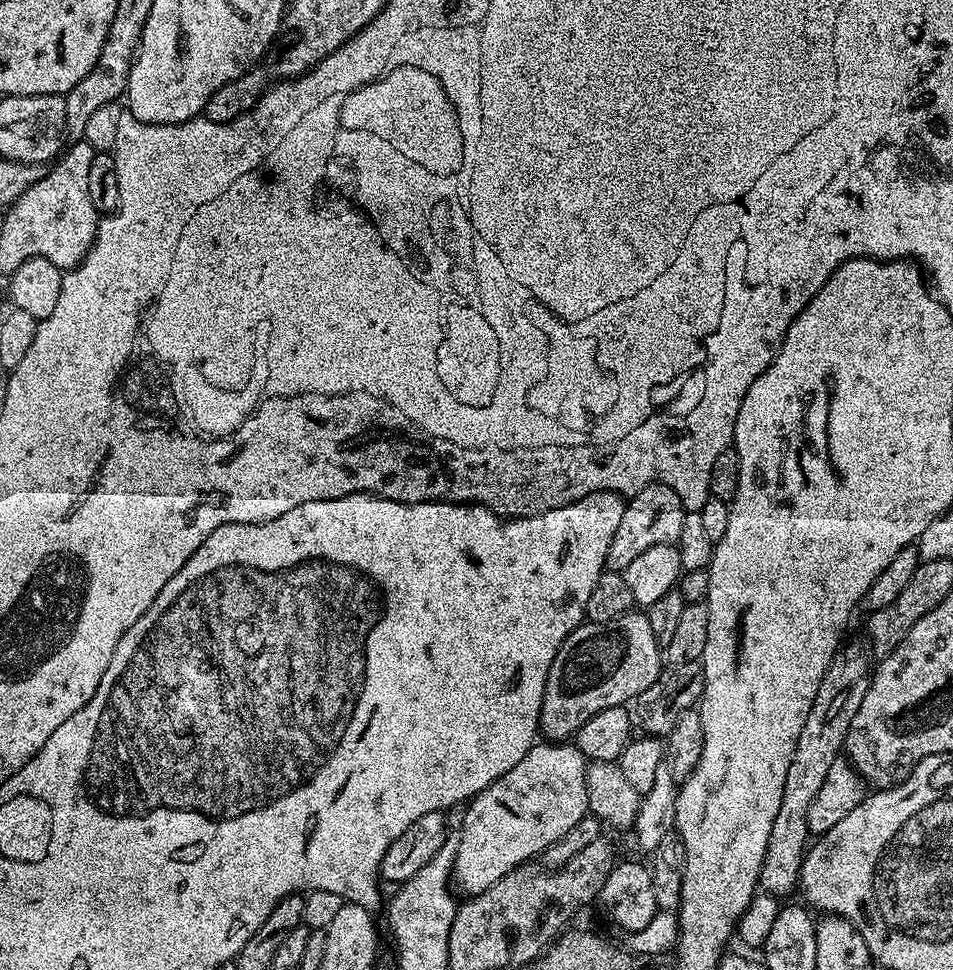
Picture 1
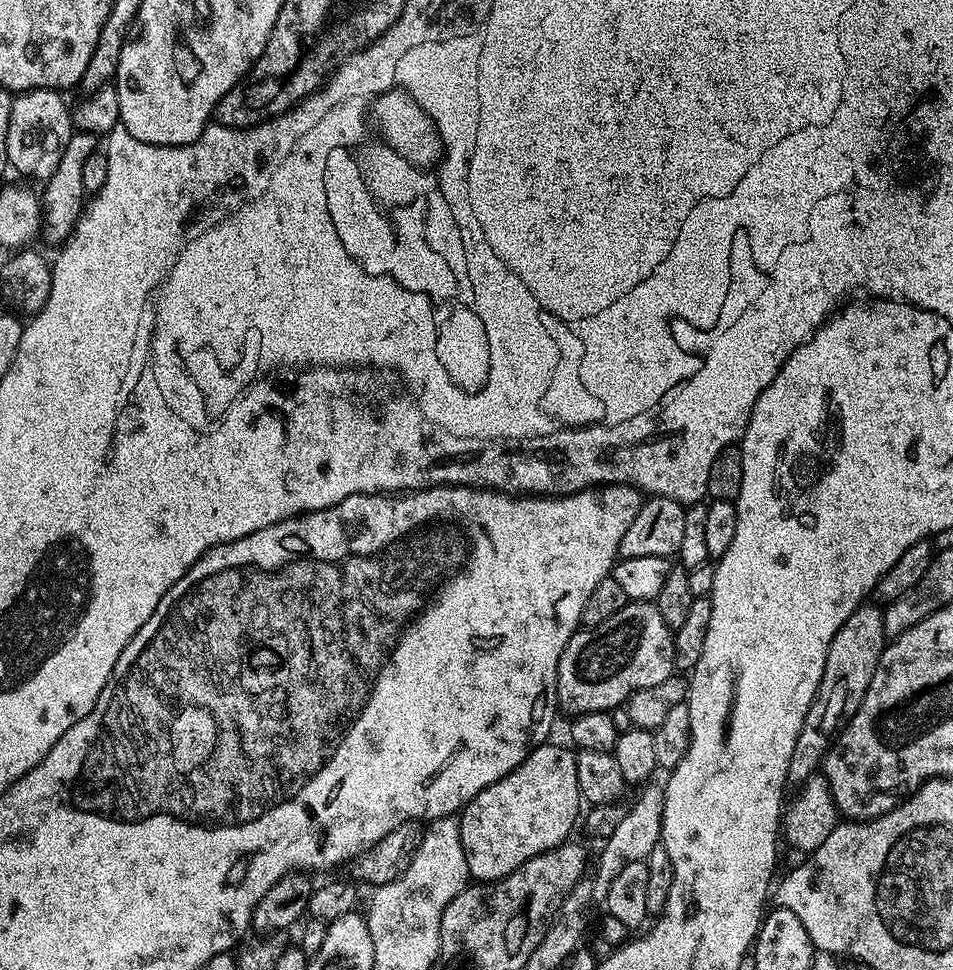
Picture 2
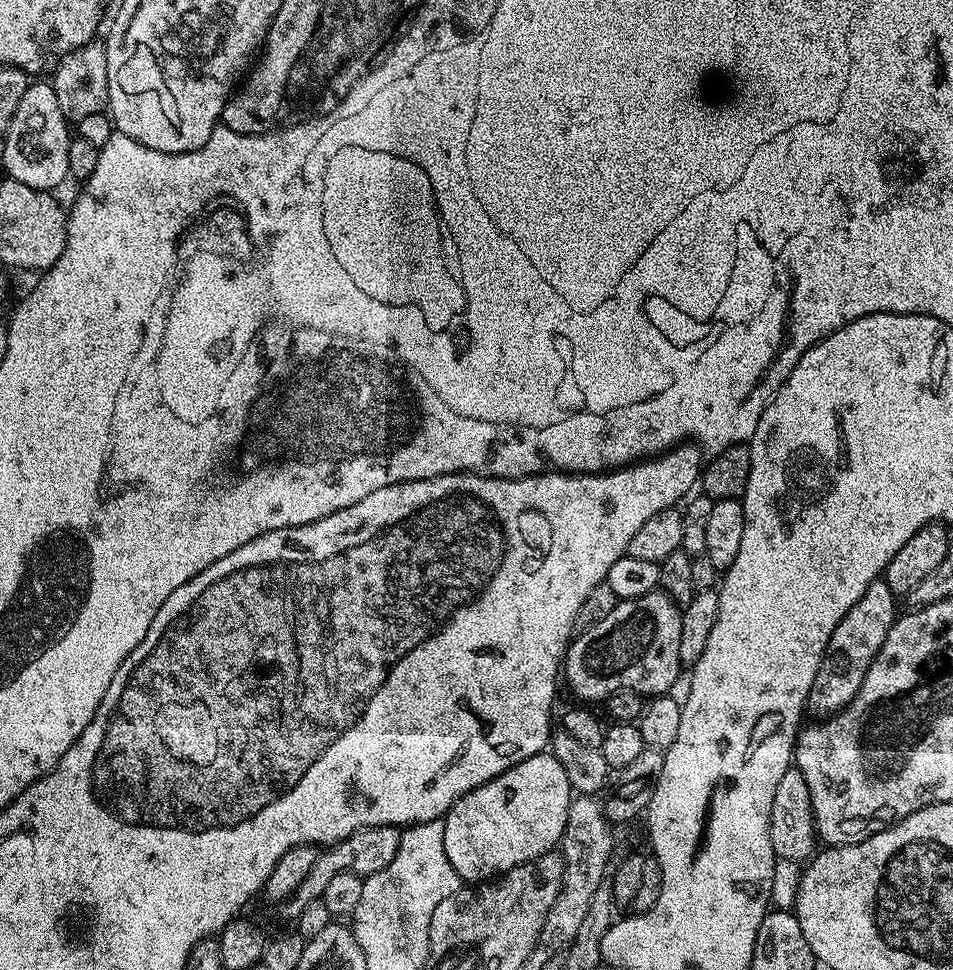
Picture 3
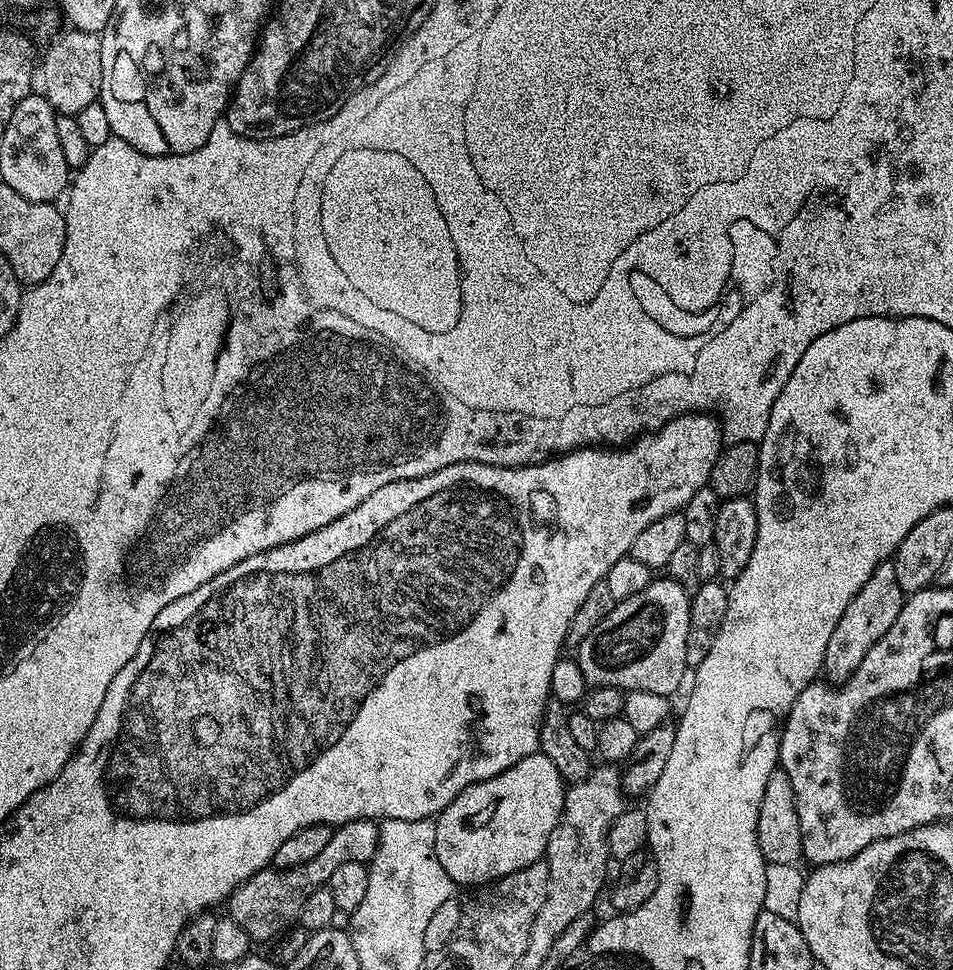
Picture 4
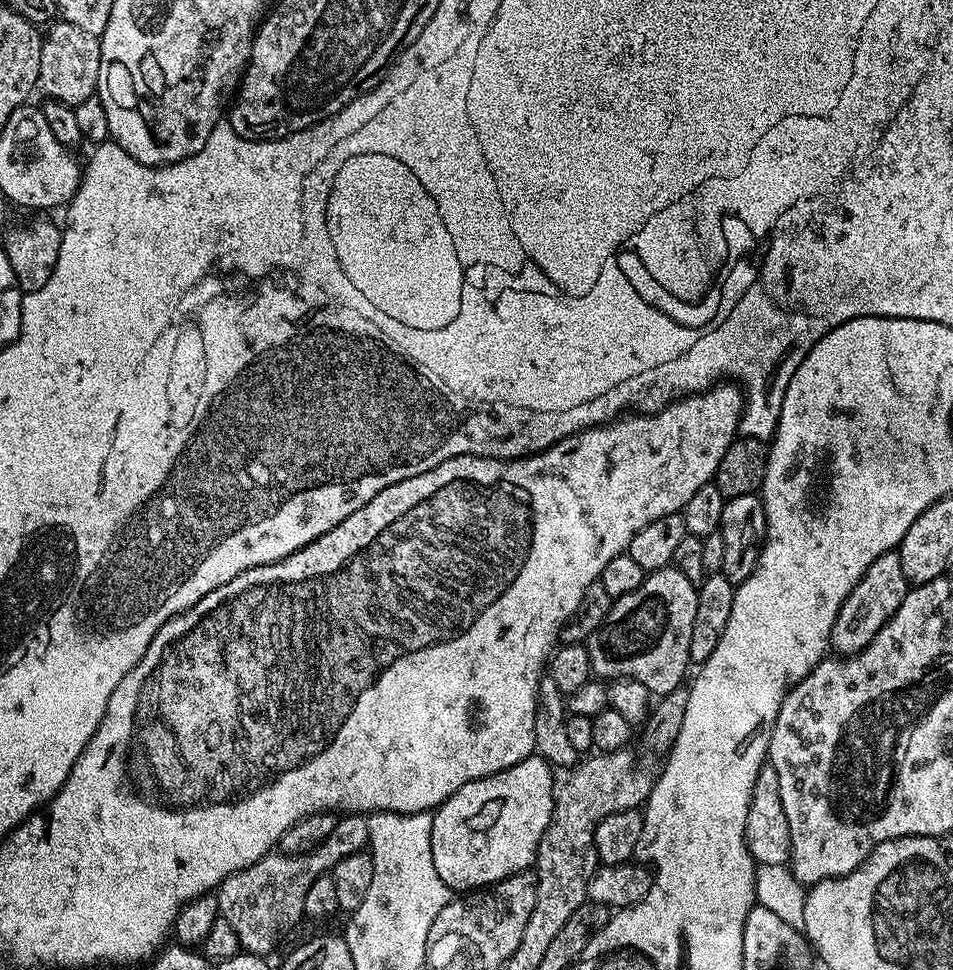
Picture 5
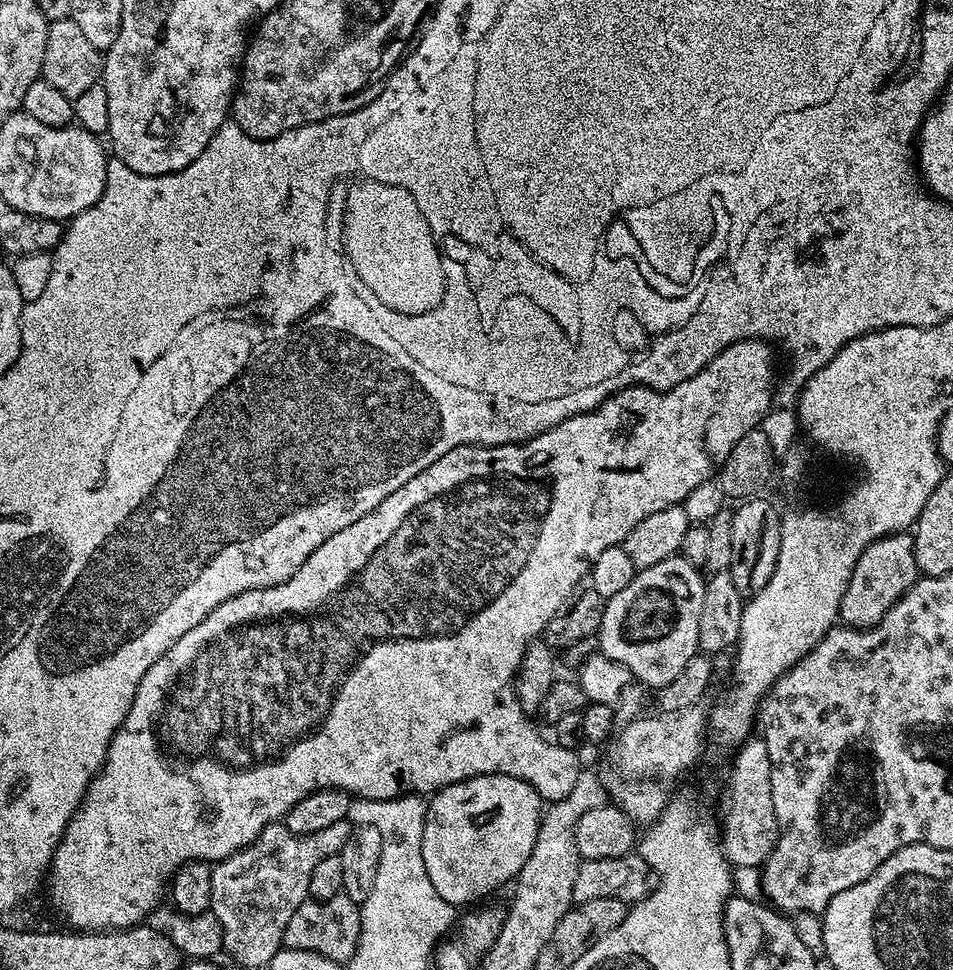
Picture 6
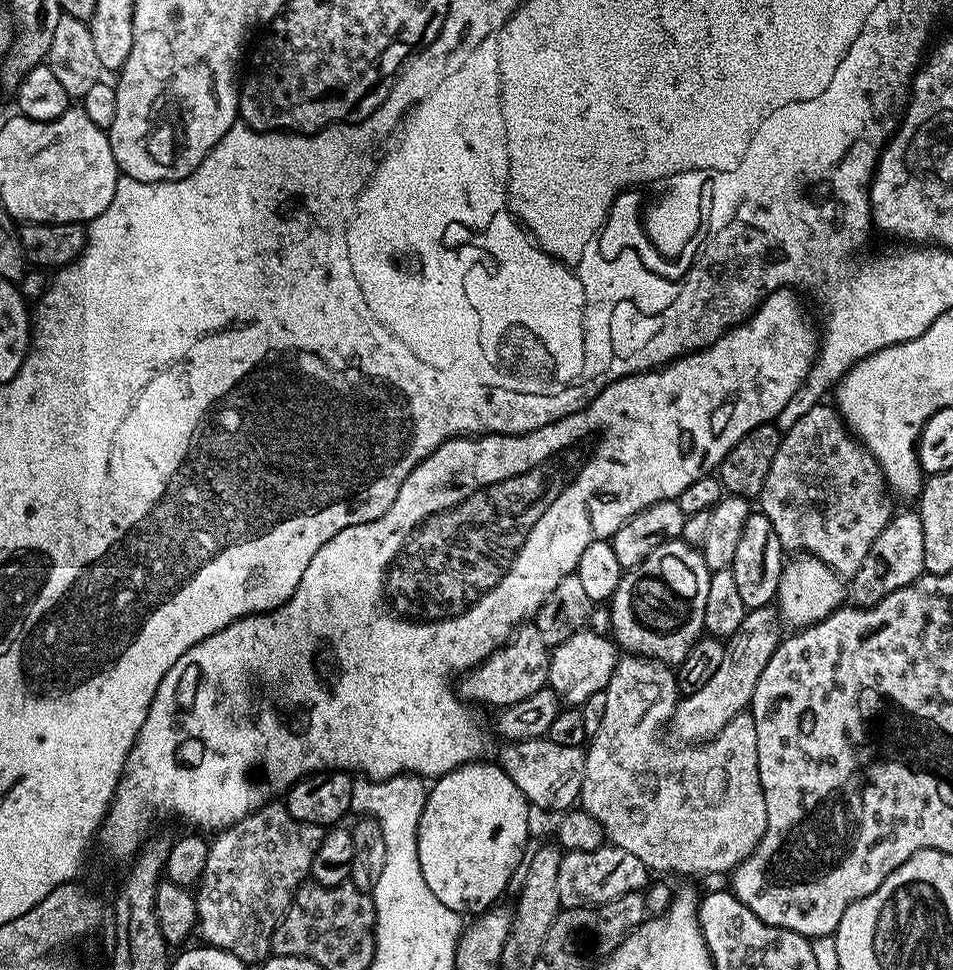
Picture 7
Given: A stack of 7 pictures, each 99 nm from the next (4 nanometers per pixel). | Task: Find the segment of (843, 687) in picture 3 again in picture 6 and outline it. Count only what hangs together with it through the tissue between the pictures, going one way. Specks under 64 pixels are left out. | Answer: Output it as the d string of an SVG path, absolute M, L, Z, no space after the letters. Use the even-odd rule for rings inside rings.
M907 531L875 540L873 544L866 546L850 574L846 594L842 594L839 623L861 630L873 628L911 590L917 579L914 542Z

